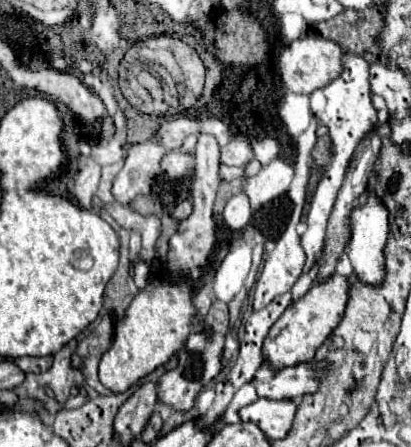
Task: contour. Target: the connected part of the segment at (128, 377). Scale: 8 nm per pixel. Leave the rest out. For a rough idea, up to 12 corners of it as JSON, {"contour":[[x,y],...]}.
{"contour":[[152,279],[98,365],[124,393],[180,353],[198,319],[192,287]]}

